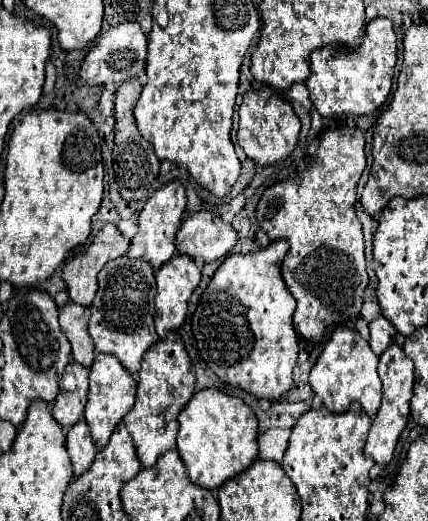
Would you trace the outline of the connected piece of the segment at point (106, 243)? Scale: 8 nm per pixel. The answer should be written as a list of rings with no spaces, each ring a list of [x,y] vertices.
[[[105,224],[93,238],[91,246],[69,260],[63,268],[63,280],[67,284],[69,300],[81,306],[89,306],[97,292],[97,274],[101,272],[101,268],[109,260],[127,254],[127,250],[129,240],[113,224]]]

